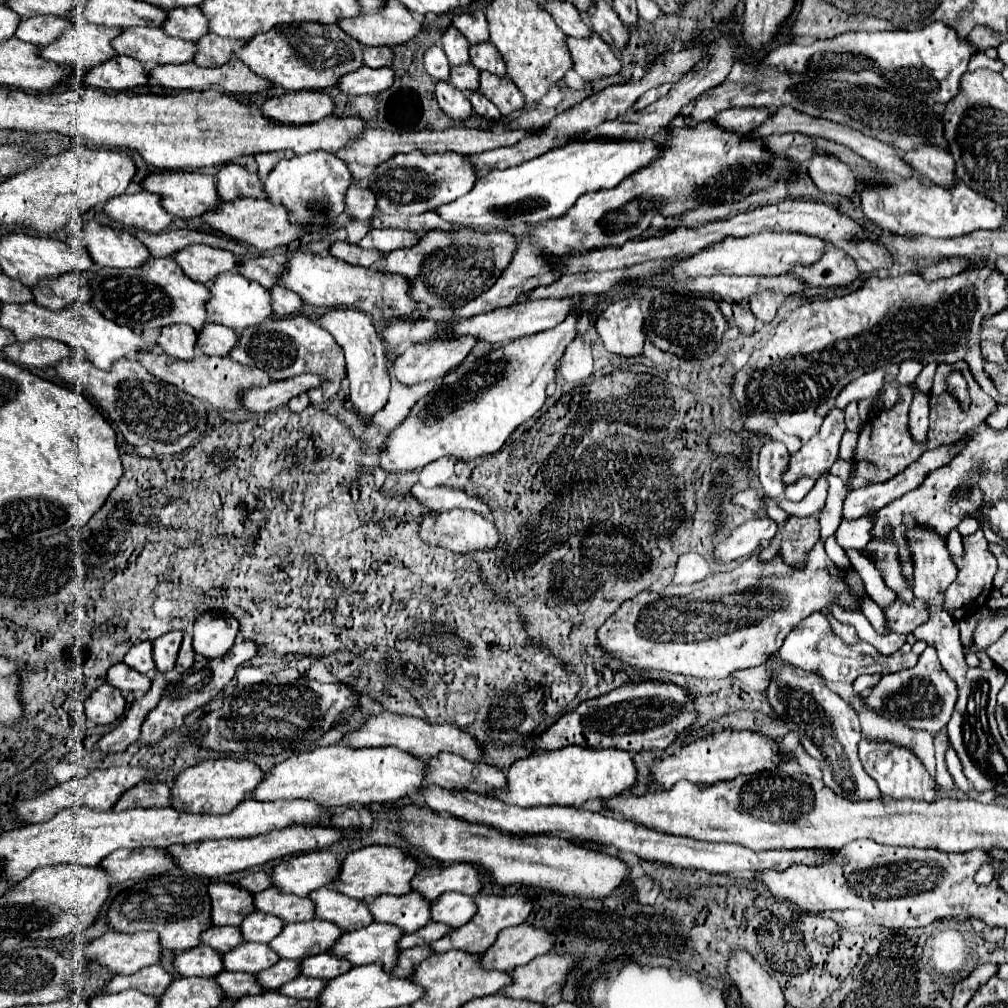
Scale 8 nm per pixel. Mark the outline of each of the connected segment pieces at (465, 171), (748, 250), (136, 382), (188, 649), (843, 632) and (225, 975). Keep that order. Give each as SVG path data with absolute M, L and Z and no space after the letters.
M409 152L395 154L395 158L389 158L387 162L375 166L369 178L369 186L371 190L375 190L377 206L383 214L421 214L467 194L475 184L475 176L477 172L473 170L473 166L459 154Z
M757 234L749 238L727 238L713 244L683 262L675 262L673 270L683 272L687 278L695 276L775 276L785 274L793 266L811 266L823 256L823 240L805 234Z
M67 358L55 366L55 372L71 388L81 386L81 390L85 390L85 394L101 408L107 420L119 428L123 438L135 448L149 444L157 456L175 456L191 448L207 430L209 406L203 400L155 378L133 358L115 362L111 372L103 372L91 362Z
M185 632L183 634L183 642L181 642L181 650L179 650L179 656L177 656L177 666L175 670L179 674L183 674L183 670L189 670L195 662L195 652L193 652L193 646L191 646L191 634Z
M823 612L829 620L831 620L831 626L833 626L833 632L839 636L839 638L843 638L843 642L847 642L847 644L855 644L859 638L857 638L857 634L855 634L855 630L851 628L851 626L847 626L847 624L841 624L841 622L837 622L829 612Z
M221 972L215 976L215 982L223 988L227 998L243 998L251 994L263 994L265 990L259 986L255 974L243 974L243 972Z

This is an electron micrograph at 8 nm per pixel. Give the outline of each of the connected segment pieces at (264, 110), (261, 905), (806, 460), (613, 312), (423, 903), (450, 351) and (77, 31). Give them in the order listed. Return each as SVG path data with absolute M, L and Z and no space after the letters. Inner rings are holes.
M313 90L287 92L269 98L263 106L259 106L259 112L263 114L263 118L275 124L315 124L333 112L333 100L327 94Z
M277 886L255 894L255 908L279 916L283 922L303 922L315 918L315 904L309 898L283 894Z
M831 410L823 420L821 430L807 444L803 444L797 454L791 456L789 470L785 472L783 480L787 484L793 484L805 476L817 480L819 476L827 474L839 460L839 442L843 432L843 410Z
M631 288L625 298L605 306L605 310L597 318L595 328L609 352L633 358L643 354L643 322L645 318L639 308L637 288Z
M415 892L407 896L383 894L369 904L369 910L377 922L395 924L405 930L405 934L411 934L431 920L431 904L433 902L427 902L427 898L419 898L419 894Z
M467 334L463 338L451 338L451 342L423 342L423 346L409 346L405 354L395 360L393 372L405 386L445 376L467 358L475 344L475 338Z
M73 24L51 46L41 48L43 58L69 66L99 66L115 56L111 40L119 36L119 28L99 24Z

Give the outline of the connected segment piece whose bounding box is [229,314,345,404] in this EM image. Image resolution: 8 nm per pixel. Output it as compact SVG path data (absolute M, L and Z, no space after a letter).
M299 314L287 318L269 318L263 324L249 328L249 334L239 338L239 344L231 350L229 356L245 366L257 366L265 370L275 380L289 378L289 372L313 372L327 378L321 388L309 392L311 404L328 401L339 390L341 380L345 378L345 356L341 346L317 322Z

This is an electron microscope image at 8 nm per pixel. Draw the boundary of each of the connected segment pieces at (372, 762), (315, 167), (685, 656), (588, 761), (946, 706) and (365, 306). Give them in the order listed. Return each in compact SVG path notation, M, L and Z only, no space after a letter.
M323 746L315 748L313 752L301 752L293 754L285 762L275 764L263 778L263 782L249 794L253 800L311 800L319 806L359 806L369 802L393 802L403 796L411 796L417 790L421 790L425 782L425 762L421 758L415 758L403 750L397 748L349 748L349 746Z
M311 152L295 156L291 160L281 160L263 182L263 192L271 204L287 208L289 222L307 228L307 232L317 232L333 226L335 218L343 214L343 194L351 182L347 164L331 152Z
M819 540L813 546L803 570L787 566L779 556L773 556L769 562L761 562L757 556L751 556L733 572L711 574L691 586L667 586L661 592L643 590L635 598L623 602L621 608L599 628L597 638L601 648L613 658L637 668L689 674L695 678L727 678L737 670L761 666L769 656L779 652L785 636L809 614L829 610L833 602L845 610L861 612L861 602L851 594L849 584L845 582L847 570L835 566L827 558L823 544L825 542Z
M565 746L563 750L541 750L527 758L515 760L505 776L507 786L503 790L491 790L491 794L487 796L511 806L583 806L589 800L607 800L631 788L637 770L631 754L623 750L591 750L581 746Z
M929 646L921 654L915 668L883 676L881 682L865 698L865 702L875 712L881 712L881 716L885 716L885 718L903 720L907 726L911 726L915 730L929 730L931 734L937 734L939 730L943 730L947 726L947 722L953 714L957 696L959 694L957 694L955 680L949 678L949 674L945 670L941 672L935 648Z
M293 252L287 260L287 274L281 284L297 292L305 304L321 308L351 308L371 314L377 322L391 318L407 318L417 312L417 302L411 298L411 282L401 274L387 274L375 268L347 264L335 256L317 256Z

